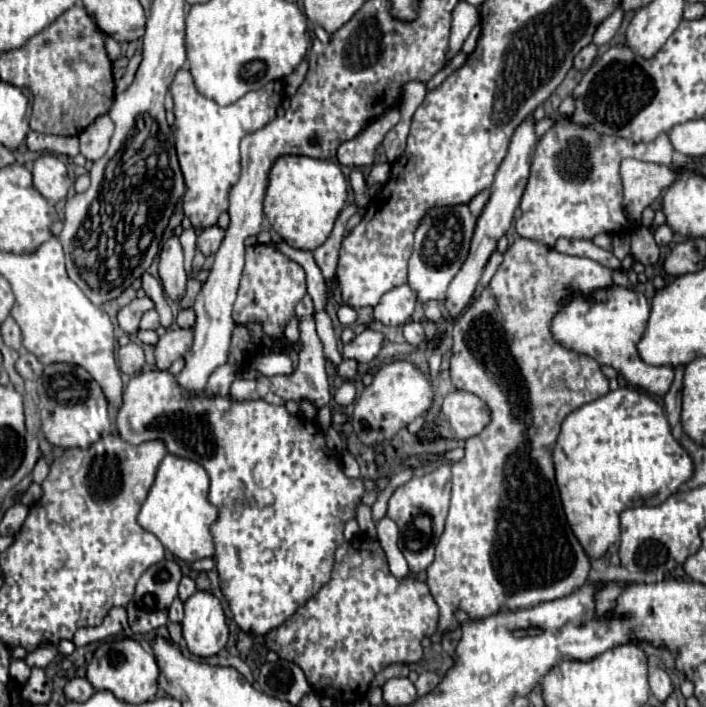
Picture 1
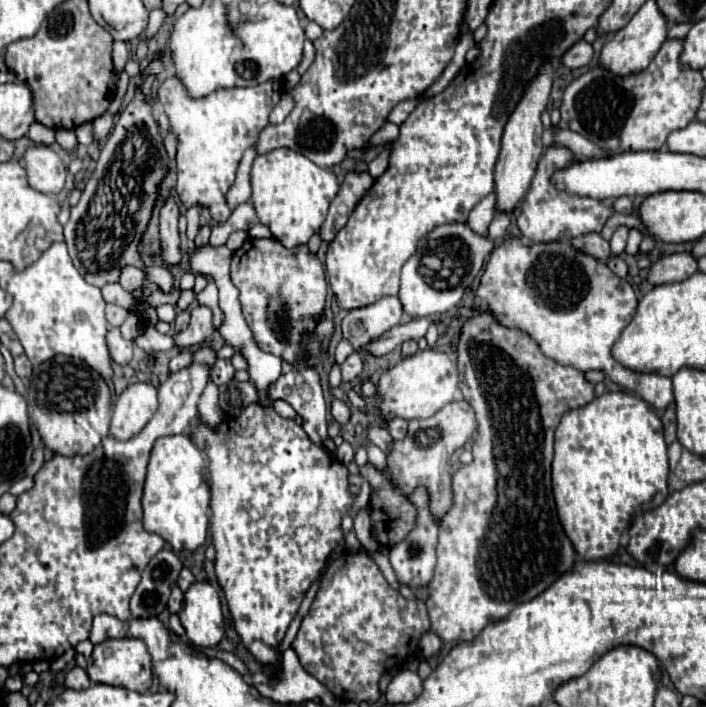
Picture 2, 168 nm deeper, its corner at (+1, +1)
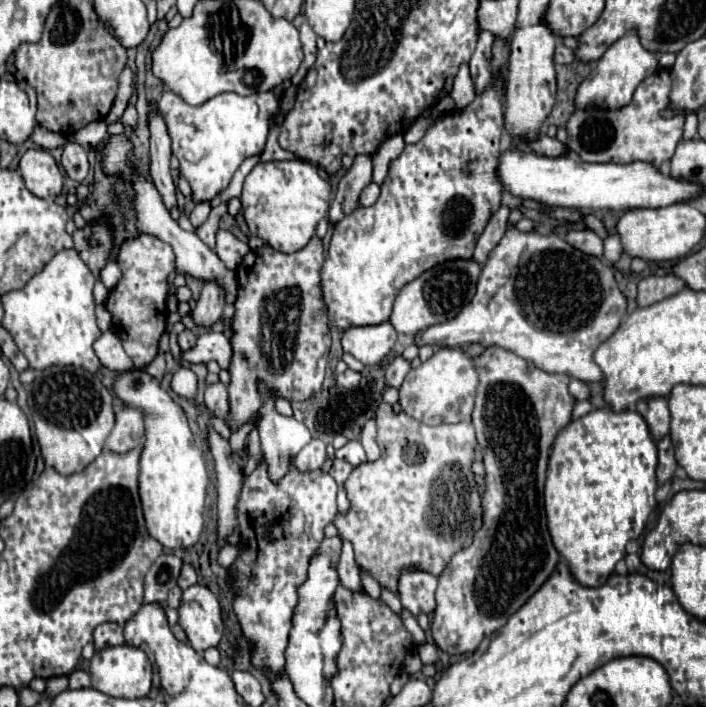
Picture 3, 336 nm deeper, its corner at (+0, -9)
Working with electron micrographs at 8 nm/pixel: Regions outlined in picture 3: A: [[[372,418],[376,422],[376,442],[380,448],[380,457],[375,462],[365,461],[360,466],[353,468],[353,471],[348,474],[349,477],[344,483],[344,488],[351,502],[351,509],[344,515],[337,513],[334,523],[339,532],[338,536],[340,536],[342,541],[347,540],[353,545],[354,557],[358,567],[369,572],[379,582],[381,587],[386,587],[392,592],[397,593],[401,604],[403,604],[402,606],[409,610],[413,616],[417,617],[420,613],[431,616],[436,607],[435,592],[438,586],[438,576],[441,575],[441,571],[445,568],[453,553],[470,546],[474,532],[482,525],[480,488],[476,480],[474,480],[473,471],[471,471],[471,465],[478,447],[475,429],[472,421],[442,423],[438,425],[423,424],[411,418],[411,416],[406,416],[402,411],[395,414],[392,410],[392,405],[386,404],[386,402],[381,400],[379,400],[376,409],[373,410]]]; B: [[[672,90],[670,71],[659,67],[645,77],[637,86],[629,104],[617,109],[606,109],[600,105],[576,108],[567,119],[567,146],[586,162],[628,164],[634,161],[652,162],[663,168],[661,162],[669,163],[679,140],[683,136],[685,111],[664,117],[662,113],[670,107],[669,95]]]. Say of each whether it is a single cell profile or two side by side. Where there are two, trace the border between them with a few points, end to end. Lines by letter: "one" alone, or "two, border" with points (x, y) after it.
A: two, border (437, 576), (425, 569), (405, 567), (397, 576), (397, 592)
B: one

